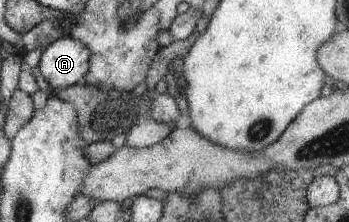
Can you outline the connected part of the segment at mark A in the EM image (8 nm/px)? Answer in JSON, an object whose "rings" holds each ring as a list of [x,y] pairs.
{"rings":[[[72,34],[61,36],[43,51],[38,67],[55,91],[77,85],[90,70],[92,51]]]}

